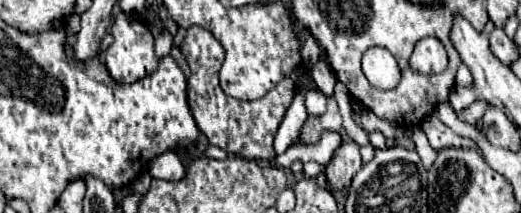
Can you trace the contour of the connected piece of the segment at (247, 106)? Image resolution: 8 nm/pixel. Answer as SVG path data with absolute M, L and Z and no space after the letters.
M197 25L189 27L179 49L187 59L191 71L187 79L187 103L199 131L209 139L209 143L245 159L273 161L273 137L295 95L293 79L285 77L273 91L269 91L257 101L239 101L235 97L225 95L219 87L219 67L225 59L225 51L209 31Z

